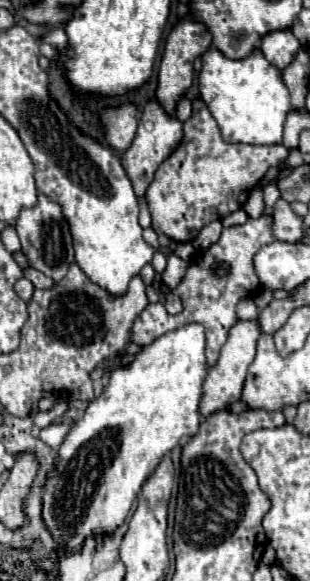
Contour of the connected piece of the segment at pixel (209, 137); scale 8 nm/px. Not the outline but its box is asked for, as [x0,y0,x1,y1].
[146,99,288,241]

